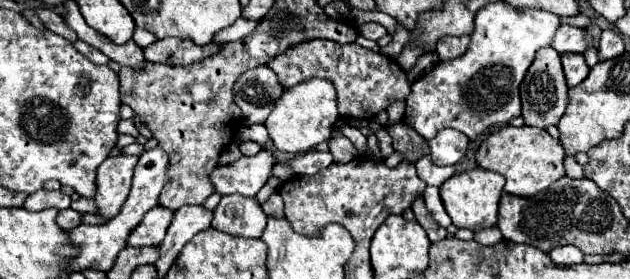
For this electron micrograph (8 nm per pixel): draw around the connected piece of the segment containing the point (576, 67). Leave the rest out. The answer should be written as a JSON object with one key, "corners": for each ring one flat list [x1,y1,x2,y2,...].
{"corners":[[564,53,560,57,562,57,562,67,564,67,568,87,574,87,588,77,590,69,588,69,582,53]]}

